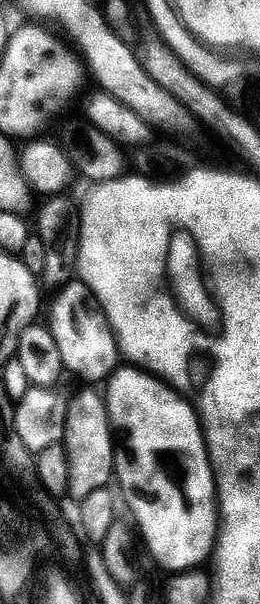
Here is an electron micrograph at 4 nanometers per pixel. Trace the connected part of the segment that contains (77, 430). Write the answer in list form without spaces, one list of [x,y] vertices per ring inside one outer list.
[[[84,389],[74,394],[68,401],[64,448],[70,461],[70,485],[68,495],[83,501],[90,493],[109,486],[113,482],[116,470],[116,444],[112,422],[108,416],[108,400],[96,389]]]

